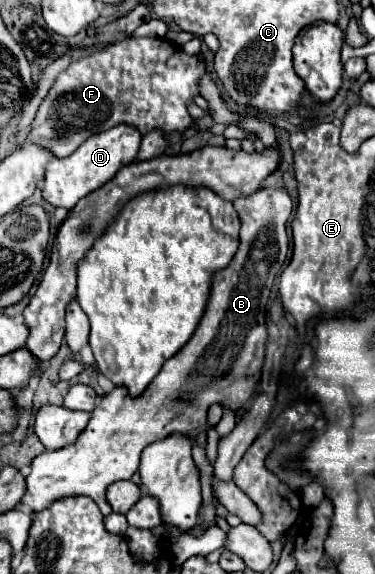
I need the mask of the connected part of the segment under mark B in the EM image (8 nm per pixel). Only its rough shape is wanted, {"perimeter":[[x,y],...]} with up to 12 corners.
{"perimeter":[[283,189],[233,201],[241,243],[189,343],[115,387],[77,445],[33,459],[39,513],[131,479],[141,451],[247,405],[287,257]]}

